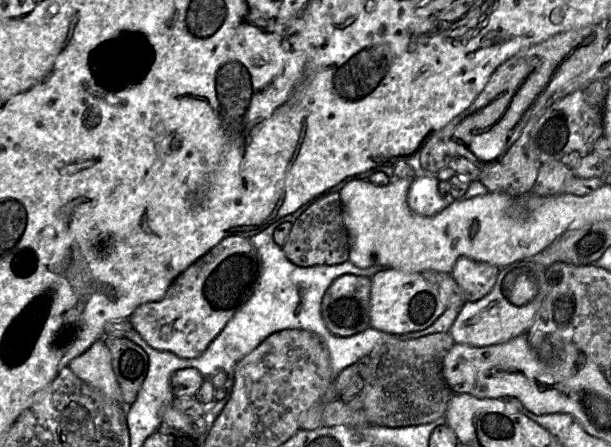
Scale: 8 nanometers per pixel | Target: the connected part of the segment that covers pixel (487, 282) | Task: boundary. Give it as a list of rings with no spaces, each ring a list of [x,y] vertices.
[[[465,256],[457,259],[451,272],[466,302],[486,296],[494,287],[498,274],[498,267]]]

